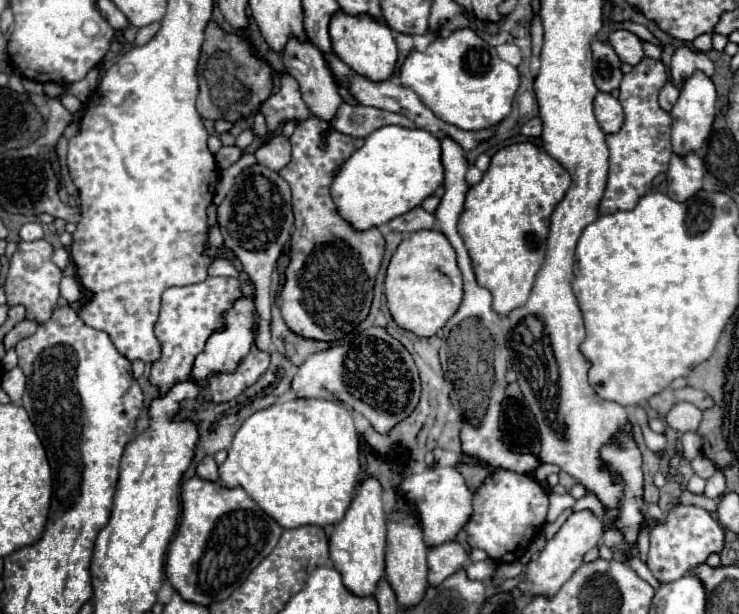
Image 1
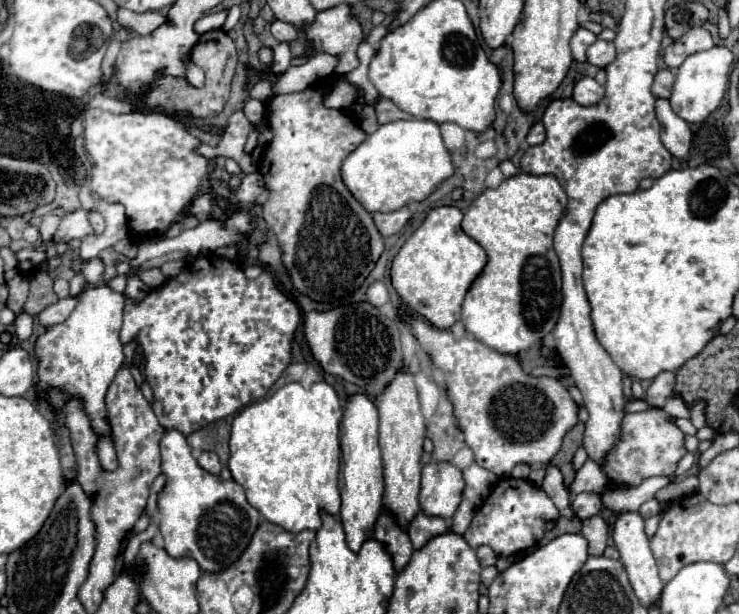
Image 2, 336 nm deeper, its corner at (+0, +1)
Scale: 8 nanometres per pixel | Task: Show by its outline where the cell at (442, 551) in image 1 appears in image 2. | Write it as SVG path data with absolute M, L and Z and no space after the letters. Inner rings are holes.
M422 511L408 525L408 535L414 549L420 549L428 539L446 531L448 531L448 525L442 517L430 517L430 515L424 515Z

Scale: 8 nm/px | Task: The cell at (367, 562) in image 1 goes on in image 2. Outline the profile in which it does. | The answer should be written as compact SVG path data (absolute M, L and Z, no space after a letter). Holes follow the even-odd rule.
M356 393L346 399L338 439L340 439L338 489L342 495L340 521L344 525L348 547L352 551L358 551L362 543L372 535L374 523L382 511L382 495L384 495L382 459L380 459L380 447L378 447L378 411L374 401L368 395Z

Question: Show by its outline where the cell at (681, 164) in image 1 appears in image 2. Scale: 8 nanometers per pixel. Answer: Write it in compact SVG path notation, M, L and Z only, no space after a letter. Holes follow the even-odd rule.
M656 99L656 117L660 121L660 131L662 131L662 143L664 147L678 159L686 161L688 151L690 151L690 141L692 141L692 131L688 123L678 117L668 99Z

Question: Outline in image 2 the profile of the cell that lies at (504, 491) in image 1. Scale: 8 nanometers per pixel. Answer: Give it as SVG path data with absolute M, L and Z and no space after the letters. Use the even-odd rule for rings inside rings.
M504 477L486 497L484 505L478 509L464 537L472 549L488 545L494 549L498 557L508 557L524 549L530 549L536 541L540 541L556 525L558 517L560 513L544 489L534 487L524 479Z

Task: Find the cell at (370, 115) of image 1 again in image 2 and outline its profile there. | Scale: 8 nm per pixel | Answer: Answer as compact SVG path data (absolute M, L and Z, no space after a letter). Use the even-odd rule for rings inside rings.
M380 99L376 103L376 115L378 115L378 123L390 123L390 121L398 121L398 119L408 119L410 117L408 113L404 113L402 109L398 109L388 99Z

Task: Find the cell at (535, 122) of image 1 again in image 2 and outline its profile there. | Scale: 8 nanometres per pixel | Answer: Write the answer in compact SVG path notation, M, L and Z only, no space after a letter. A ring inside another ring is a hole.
M536 123L532 129L530 129L530 133L528 133L528 137L526 137L526 141L530 143L530 145L540 145L542 141L544 141L544 137L546 137L546 131L544 131L544 125L542 123Z

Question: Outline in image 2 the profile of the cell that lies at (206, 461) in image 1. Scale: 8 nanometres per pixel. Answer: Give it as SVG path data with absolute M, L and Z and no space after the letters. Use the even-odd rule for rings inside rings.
M204 451L200 457L198 457L198 463L202 469L206 469L208 473L212 475L220 475L220 461L218 461L218 455L212 453L212 451Z

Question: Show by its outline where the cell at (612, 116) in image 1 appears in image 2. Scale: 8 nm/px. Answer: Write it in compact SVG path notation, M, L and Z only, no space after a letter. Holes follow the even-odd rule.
M592 77L578 79L574 85L574 91L572 91L572 99L578 105L596 105L602 97L604 97L604 87L598 85L596 79L592 79Z

